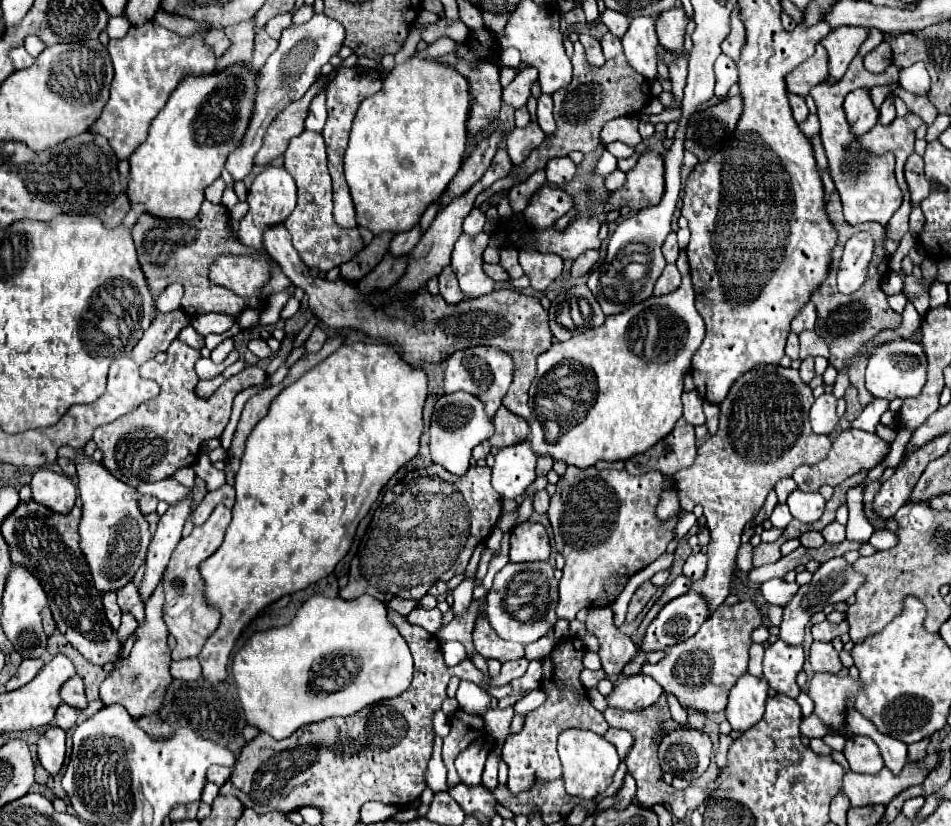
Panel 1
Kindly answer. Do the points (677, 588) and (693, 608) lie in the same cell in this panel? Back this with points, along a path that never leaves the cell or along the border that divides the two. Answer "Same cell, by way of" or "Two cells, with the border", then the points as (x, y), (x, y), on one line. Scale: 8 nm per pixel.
Two cells, with the border (637, 643), (643, 638), (644, 632), (651, 624), (651, 621), (657, 617), (659, 611), (669, 601), (678, 599), (681, 595), (686, 595), (691, 590)

